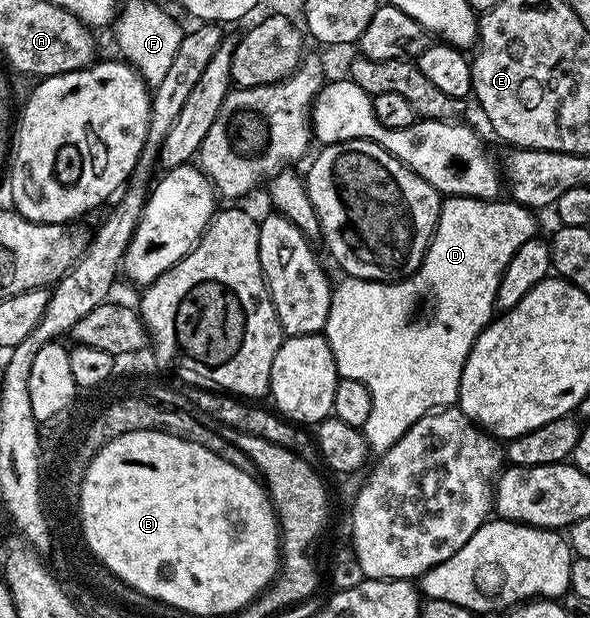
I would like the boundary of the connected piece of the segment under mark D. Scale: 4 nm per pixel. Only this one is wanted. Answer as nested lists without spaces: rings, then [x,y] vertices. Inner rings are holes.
[[[447,197],[442,203],[442,211],[438,217],[438,227],[434,233],[434,239],[430,242],[422,266],[410,278],[403,278],[400,282],[369,282],[363,278],[343,277],[342,283],[333,287],[330,296],[330,311],[324,336],[332,348],[332,356],[336,360],[339,378],[348,380],[360,380],[372,392],[372,416],[368,416],[368,424],[364,427],[366,442],[371,451],[384,452],[416,424],[425,414],[431,414],[434,410],[450,408],[457,403],[460,392],[460,376],[464,372],[464,364],[480,336],[480,332],[485,326],[489,326],[496,314],[494,301],[496,300],[496,288],[500,288],[500,276],[504,276],[504,268],[508,268],[508,260],[516,256],[520,244],[528,244],[528,240],[539,233],[538,222],[534,219],[535,211],[529,206],[521,206],[519,202],[513,200],[487,200],[485,198],[456,198]]]

